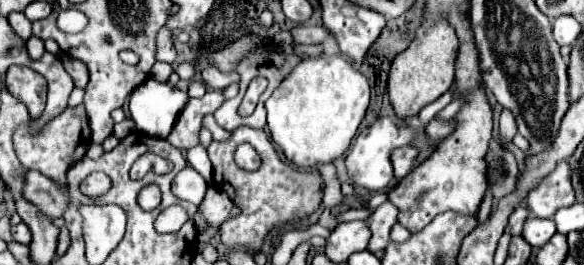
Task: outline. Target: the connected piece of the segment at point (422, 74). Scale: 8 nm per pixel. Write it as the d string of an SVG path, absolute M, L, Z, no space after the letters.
M441 19L439 23L427 27L419 37L415 37L413 43L403 53L399 53L397 59L393 59L387 79L387 93L391 107L395 115L399 115L399 119L417 115L427 103L433 103L445 91L451 89L457 49L459 49L459 39L455 31L451 29L449 23Z

